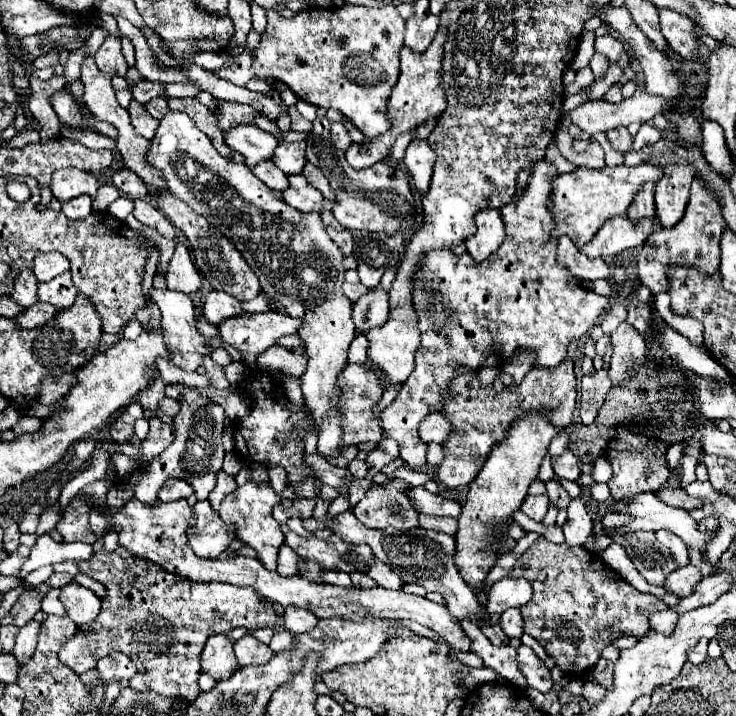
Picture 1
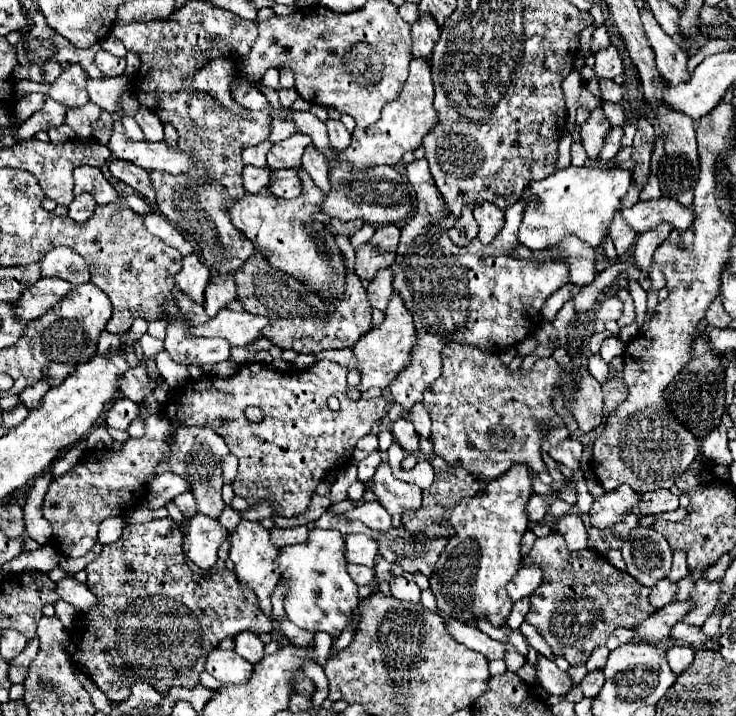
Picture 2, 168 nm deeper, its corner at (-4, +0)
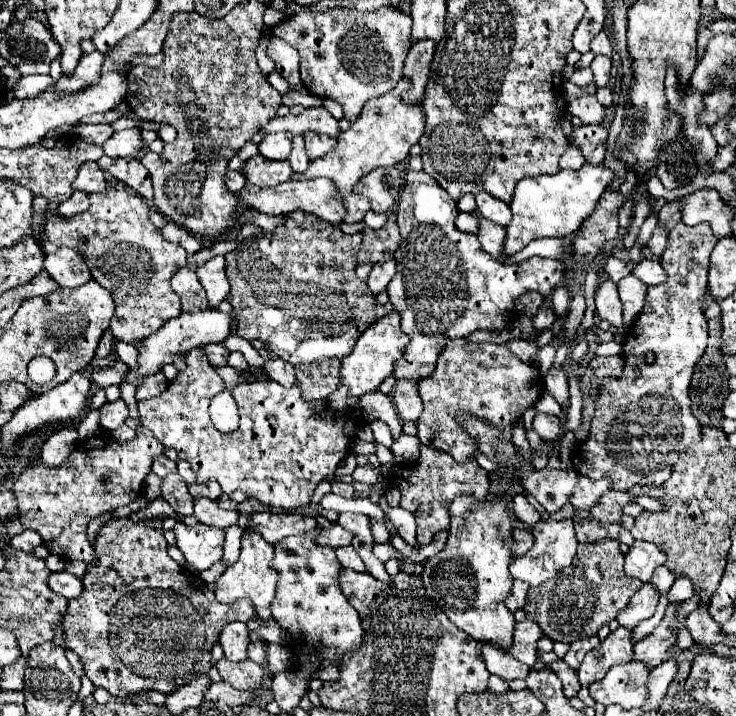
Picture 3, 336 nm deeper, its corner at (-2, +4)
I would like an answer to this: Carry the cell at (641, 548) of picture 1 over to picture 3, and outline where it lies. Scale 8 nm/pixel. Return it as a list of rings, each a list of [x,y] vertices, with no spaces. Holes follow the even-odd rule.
[[[635,540],[625,554],[625,574],[641,582],[649,582],[655,568],[665,564],[665,554],[653,542]]]

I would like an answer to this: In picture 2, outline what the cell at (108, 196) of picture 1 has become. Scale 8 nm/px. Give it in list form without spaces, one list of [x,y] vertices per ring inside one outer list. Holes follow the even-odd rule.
[[[135,194],[127,196],[127,202],[129,202],[131,210],[135,210],[135,212],[137,212],[137,214],[141,214],[141,216],[145,216],[145,214],[149,214],[149,212],[151,212],[151,206],[149,206],[143,198],[139,198],[139,196],[135,196]]]

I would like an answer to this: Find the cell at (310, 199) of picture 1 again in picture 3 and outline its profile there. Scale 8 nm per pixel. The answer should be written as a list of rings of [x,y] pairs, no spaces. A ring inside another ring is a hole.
[[[257,154],[251,160],[247,160],[247,164],[243,166],[243,174],[249,184],[269,188],[269,186],[289,182],[293,170],[287,160],[277,162],[277,160],[267,160],[261,154]]]

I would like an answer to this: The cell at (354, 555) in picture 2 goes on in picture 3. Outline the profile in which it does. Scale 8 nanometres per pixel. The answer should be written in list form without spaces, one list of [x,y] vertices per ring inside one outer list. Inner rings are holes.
[[[335,524],[329,530],[323,530],[321,536],[317,538],[319,544],[323,546],[331,546],[331,548],[339,548],[339,546],[347,546],[351,542],[351,532],[343,530],[339,524]]]

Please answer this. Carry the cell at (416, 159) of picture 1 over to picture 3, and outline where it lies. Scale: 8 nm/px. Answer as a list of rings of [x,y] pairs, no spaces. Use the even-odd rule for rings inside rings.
[[[409,170],[405,176],[405,188],[397,206],[397,226],[401,230],[403,242],[399,250],[395,250],[397,274],[387,286],[387,294],[391,298],[393,308],[401,314],[401,328],[409,332],[411,340],[403,352],[403,356],[395,362],[393,376],[395,380],[419,380],[431,376],[435,370],[437,356],[441,348],[447,344],[447,336],[439,332],[427,330],[451,330],[451,338],[467,336],[475,330],[503,330],[509,322],[517,318],[515,302],[527,292],[539,292],[541,296],[549,296],[563,280],[563,262],[547,260],[547,258],[529,258],[521,264],[505,264],[489,258],[489,254],[479,246],[477,234],[465,234],[455,228],[457,218],[457,202],[449,198],[449,194],[423,170]]]

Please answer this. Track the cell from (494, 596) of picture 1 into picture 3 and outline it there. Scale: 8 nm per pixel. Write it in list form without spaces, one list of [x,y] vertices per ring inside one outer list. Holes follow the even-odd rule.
[[[545,520],[545,522],[537,522],[533,526],[533,538],[535,538],[535,546],[525,554],[525,556],[517,556],[513,558],[509,570],[511,576],[517,580],[527,582],[529,586],[539,586],[545,580],[553,578],[561,568],[571,566],[575,552],[577,552],[577,538],[575,538],[575,530],[573,530],[573,520]]]

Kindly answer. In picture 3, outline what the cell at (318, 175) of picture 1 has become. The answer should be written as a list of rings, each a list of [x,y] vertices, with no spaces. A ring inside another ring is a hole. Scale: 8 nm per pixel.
[[[307,132],[305,134],[305,150],[307,150],[309,160],[321,158],[323,154],[331,152],[335,148],[335,142],[337,142],[335,138],[321,136],[321,134],[315,134],[315,132]]]

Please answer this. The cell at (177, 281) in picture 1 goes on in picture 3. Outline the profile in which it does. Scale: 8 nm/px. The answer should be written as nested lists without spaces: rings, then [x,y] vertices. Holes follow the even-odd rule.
[[[185,264],[183,270],[179,270],[171,278],[171,288],[179,294],[183,312],[201,312],[201,310],[209,308],[207,298],[205,298],[205,290],[197,280],[195,270],[197,270],[195,266]]]

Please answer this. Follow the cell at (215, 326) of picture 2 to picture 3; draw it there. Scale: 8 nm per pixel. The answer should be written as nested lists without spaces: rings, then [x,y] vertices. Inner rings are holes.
[[[209,308],[205,312],[195,312],[195,314],[179,314],[177,318],[169,320],[163,328],[159,328],[155,334],[151,334],[149,338],[145,338],[139,346],[139,370],[129,370],[129,374],[125,376],[125,382],[133,382],[139,376],[149,376],[155,374],[157,368],[169,364],[173,360],[175,354],[187,354],[191,348],[203,346],[207,342],[225,342],[229,334],[233,334],[231,328],[233,322],[233,314],[225,314],[217,308]]]

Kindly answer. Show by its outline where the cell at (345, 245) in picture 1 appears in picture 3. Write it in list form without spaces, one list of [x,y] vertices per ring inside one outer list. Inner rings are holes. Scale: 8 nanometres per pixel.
[[[351,194],[345,198],[345,208],[347,208],[347,216],[343,218],[343,222],[355,224],[355,222],[363,220],[365,212],[369,210],[369,202],[361,194]]]

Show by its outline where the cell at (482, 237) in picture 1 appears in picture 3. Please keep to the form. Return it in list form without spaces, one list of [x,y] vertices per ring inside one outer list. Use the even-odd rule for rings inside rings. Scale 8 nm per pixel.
[[[477,192],[475,200],[477,200],[477,212],[483,218],[487,218],[489,222],[495,222],[501,226],[507,226],[511,222],[511,208],[505,202],[501,202],[499,198],[495,198],[487,192]]]

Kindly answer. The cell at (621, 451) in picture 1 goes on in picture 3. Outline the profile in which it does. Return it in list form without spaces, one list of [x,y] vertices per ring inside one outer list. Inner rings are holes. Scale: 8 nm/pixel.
[[[677,224],[669,232],[667,250],[661,256],[661,262],[669,262],[667,282],[659,286],[649,286],[647,290],[647,304],[643,306],[641,314],[633,320],[623,336],[623,352],[625,368],[623,374],[615,378],[607,378],[599,390],[595,416],[591,420],[591,432],[583,444],[573,448],[573,468],[591,478],[599,480],[609,476],[613,480],[611,488],[627,492],[637,484],[653,484],[663,486],[671,476],[671,468],[679,460],[679,454],[693,446],[701,438],[701,424],[691,414],[691,400],[689,400],[689,384],[693,366],[703,356],[707,346],[707,318],[703,316],[703,298],[707,294],[707,270],[709,270],[709,254],[715,248],[717,238],[707,224],[685,226]],[[647,352],[653,352],[655,360],[649,364],[645,362]]]

